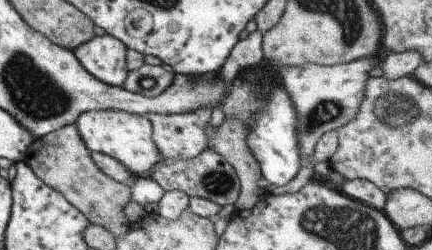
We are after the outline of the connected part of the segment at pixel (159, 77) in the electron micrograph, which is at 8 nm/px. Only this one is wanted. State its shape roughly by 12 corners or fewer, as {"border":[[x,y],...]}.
{"border":[[145,64],[128,75],[133,93],[157,97],[177,79],[170,67]]}

